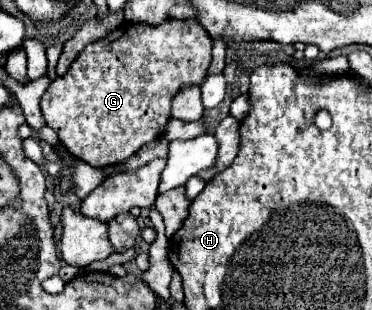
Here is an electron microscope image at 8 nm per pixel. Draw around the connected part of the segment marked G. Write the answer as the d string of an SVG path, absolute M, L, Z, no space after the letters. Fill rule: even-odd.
M170 18L170 20L166 20L166 22L162 22L162 24L158 24L158 26L150 26L150 24L144 24L144 22L126 22L126 24L122 24L120 28L116 28L114 32L110 32L108 36L104 36L104 38L96 40L96 42L90 42L90 44L80 52L80 56L70 64L68 72L66 72L64 76L54 78L54 82L52 82L50 88L44 92L42 102L40 102L40 106L42 106L42 116L44 116L46 124L58 134L60 144L62 144L72 156L76 156L78 160L82 160L82 162L86 162L86 164L97 168L106 168L106 166L120 164L120 162L128 160L132 154L136 154L140 146L144 146L146 142L156 140L156 138L162 136L164 124L166 124L168 118L170 118L170 102L172 102L174 94L176 94L182 86L202 84L202 82L204 82L206 70L208 70L210 60L212 60L210 50L212 50L212 38L208 36L208 32L206 32L206 30L198 24L198 20L194 20L194 18L190 18L190 20L174 20L174 18Z

